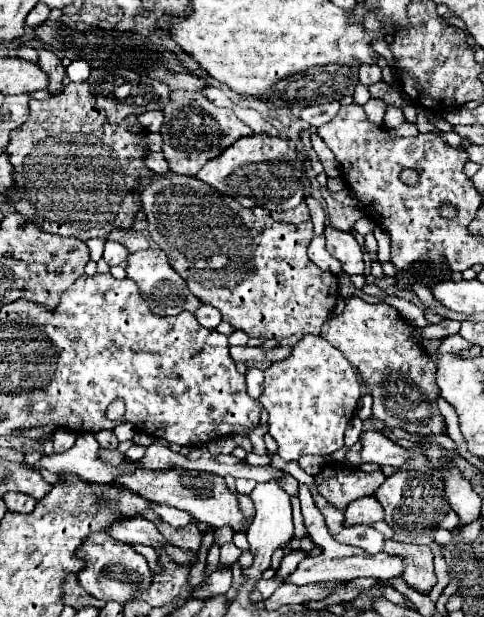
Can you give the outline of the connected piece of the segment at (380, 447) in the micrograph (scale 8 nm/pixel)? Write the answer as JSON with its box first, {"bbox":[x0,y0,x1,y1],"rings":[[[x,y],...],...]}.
{"bbox":[362,432,412,468],"rings":[[[364,432],[362,434],[362,460],[364,462],[376,462],[380,466],[388,464],[388,466],[396,466],[400,468],[402,464],[412,460],[412,454],[398,446],[396,442],[392,442],[390,438],[386,438],[382,432]]]}

